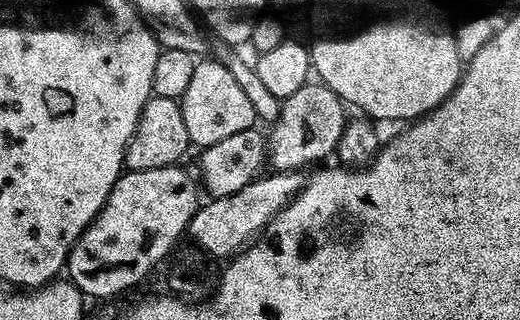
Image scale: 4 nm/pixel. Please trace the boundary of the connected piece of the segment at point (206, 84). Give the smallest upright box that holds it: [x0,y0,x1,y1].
[179,59,258,147]

